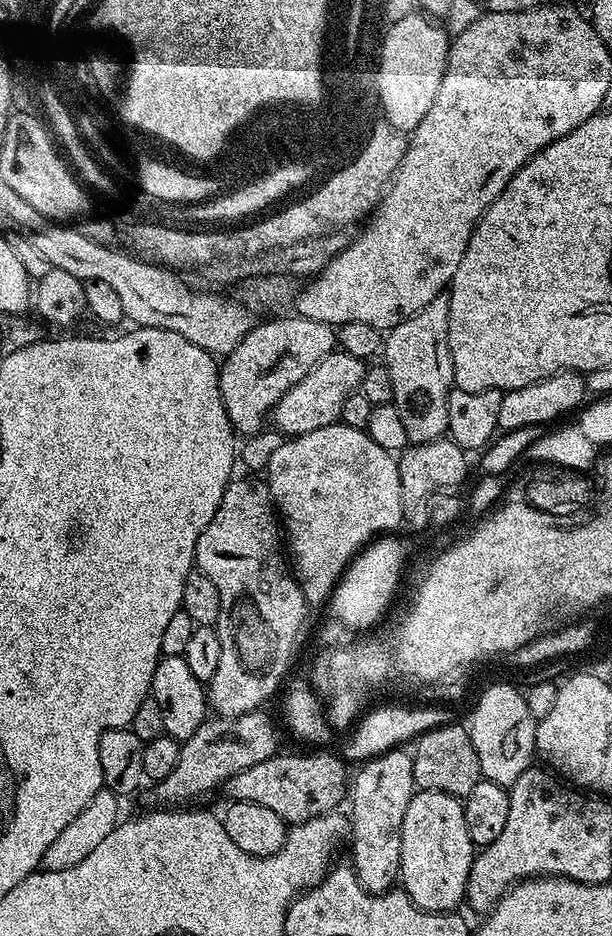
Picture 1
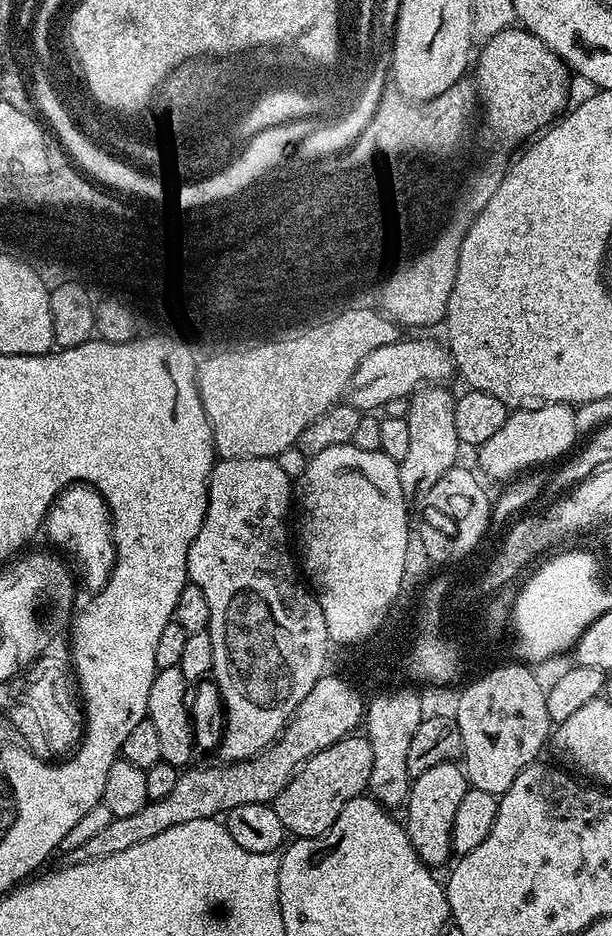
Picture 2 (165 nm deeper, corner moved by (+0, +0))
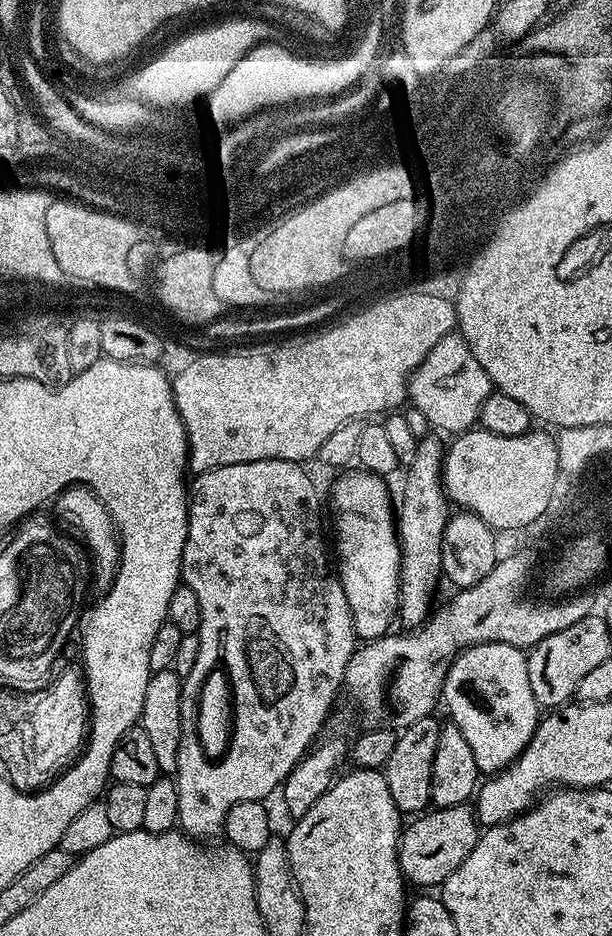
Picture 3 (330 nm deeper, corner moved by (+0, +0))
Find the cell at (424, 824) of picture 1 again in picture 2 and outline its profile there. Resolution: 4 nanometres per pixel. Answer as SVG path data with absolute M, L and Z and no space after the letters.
M456 762L430 766L430 770L426 770L411 781L406 801L406 809L408 808L406 827L410 842L423 864L437 866L436 864L449 863L448 856L453 855L454 814L458 814L458 802L462 802L462 794L466 794L469 787L463 767Z

